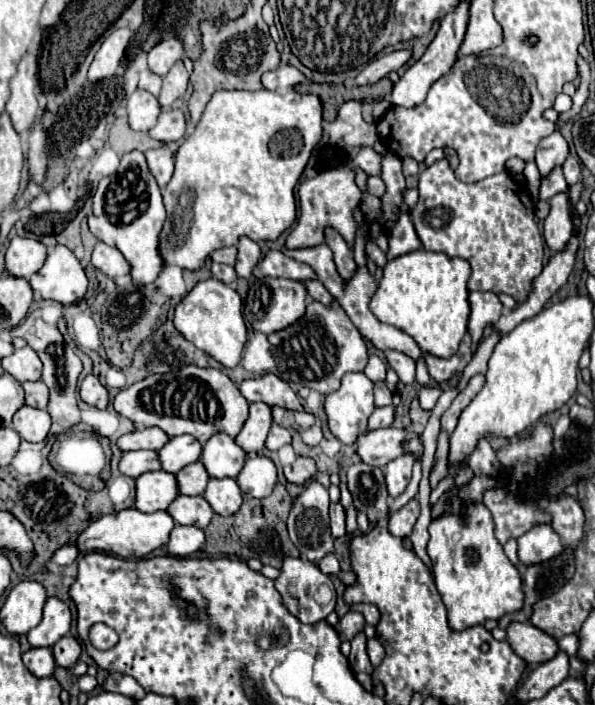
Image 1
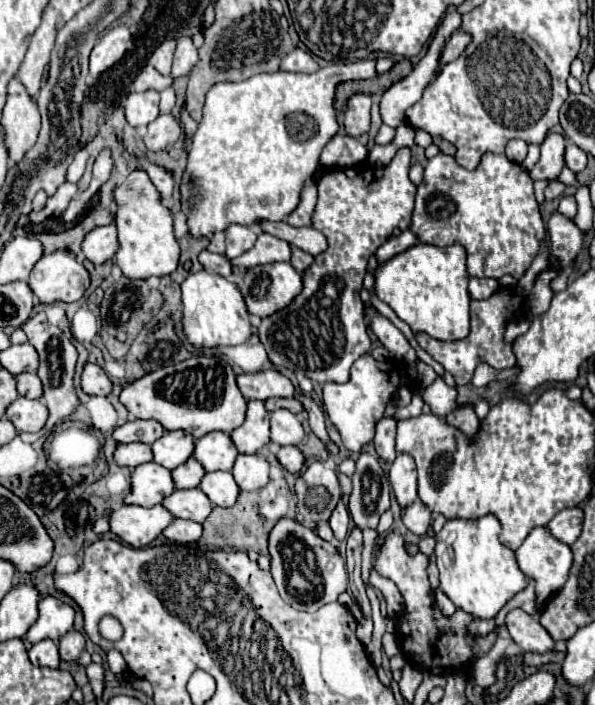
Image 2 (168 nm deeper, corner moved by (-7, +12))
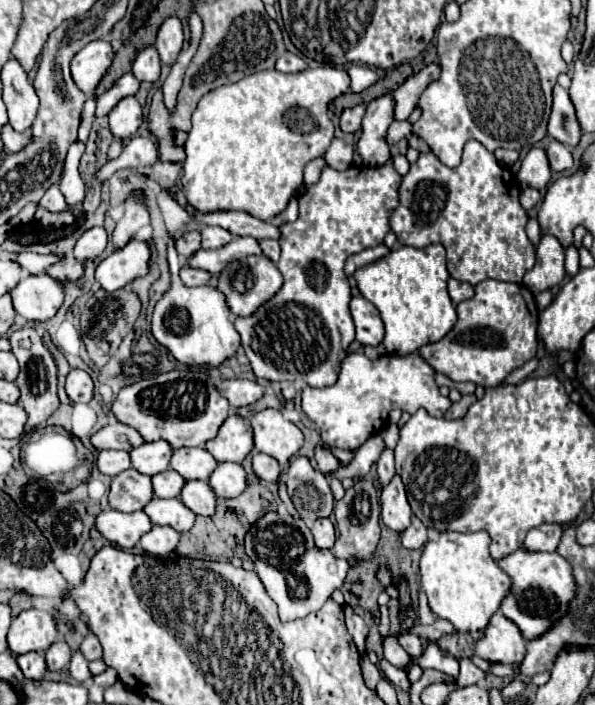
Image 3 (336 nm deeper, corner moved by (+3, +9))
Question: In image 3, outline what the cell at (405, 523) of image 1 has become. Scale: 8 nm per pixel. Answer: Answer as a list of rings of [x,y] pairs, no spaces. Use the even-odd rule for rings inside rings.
[[[412,517],[412,525],[400,533],[400,539],[402,539],[402,545],[406,549],[422,549],[428,541],[428,535],[426,535],[426,527],[422,525],[420,519]]]

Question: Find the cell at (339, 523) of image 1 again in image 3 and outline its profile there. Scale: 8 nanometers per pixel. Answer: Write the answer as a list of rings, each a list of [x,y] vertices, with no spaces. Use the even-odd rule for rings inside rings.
[[[316,519],[316,523],[312,525],[312,535],[314,535],[314,543],[320,549],[332,549],[334,545],[334,525],[330,519]]]

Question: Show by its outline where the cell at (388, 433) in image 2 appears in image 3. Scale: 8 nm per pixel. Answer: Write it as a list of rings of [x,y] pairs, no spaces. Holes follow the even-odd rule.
[[[386,449],[382,455],[380,455],[380,459],[378,459],[378,475],[380,475],[380,483],[382,483],[382,487],[384,485],[388,485],[390,483],[390,479],[394,477],[394,453],[390,451],[390,449]]]

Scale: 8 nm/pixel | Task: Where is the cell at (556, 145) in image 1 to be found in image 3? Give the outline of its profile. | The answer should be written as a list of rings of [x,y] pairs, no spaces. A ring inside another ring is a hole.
[[[530,149],[528,155],[520,163],[520,171],[516,175],[520,187],[532,187],[532,189],[546,189],[550,181],[550,165],[544,149]]]

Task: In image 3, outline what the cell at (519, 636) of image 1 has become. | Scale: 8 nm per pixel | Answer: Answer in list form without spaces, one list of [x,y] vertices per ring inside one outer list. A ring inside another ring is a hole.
[[[494,613],[490,623],[484,629],[484,635],[476,641],[474,653],[490,663],[520,663],[524,659],[524,647],[526,639],[516,631],[516,625],[510,619],[504,619],[504,615]]]

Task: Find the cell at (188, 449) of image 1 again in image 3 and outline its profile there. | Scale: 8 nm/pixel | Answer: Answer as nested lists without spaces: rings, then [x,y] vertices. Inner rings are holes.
[[[164,441],[144,443],[130,451],[130,463],[132,467],[142,475],[158,475],[168,469],[172,457],[172,447]]]

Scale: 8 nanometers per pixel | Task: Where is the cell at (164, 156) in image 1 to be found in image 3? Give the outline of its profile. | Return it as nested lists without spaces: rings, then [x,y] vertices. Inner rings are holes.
[[[136,191],[134,195],[128,197],[126,201],[126,213],[124,217],[116,223],[116,229],[112,233],[112,243],[114,243],[114,249],[122,249],[130,239],[136,237],[136,233],[150,223],[150,217],[148,217],[148,211],[142,203],[142,197],[140,193]]]

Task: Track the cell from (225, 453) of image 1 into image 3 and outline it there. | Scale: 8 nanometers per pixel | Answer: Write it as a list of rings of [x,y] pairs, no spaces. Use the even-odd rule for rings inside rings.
[[[182,447],[176,449],[170,459],[170,469],[180,473],[186,481],[190,479],[202,479],[206,481],[212,471],[216,469],[216,459],[204,451],[204,447]]]

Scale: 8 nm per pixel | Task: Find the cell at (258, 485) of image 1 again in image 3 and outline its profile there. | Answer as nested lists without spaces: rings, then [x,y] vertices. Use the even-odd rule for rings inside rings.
[[[220,463],[212,471],[208,485],[218,499],[236,497],[246,489],[246,471],[238,463]]]

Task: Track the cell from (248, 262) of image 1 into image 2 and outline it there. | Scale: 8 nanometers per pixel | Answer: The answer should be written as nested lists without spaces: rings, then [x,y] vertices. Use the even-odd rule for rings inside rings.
[[[230,224],[228,234],[226,234],[226,256],[238,258],[240,254],[248,252],[254,244],[256,244],[256,234],[252,232],[250,226],[242,226],[242,224]]]

